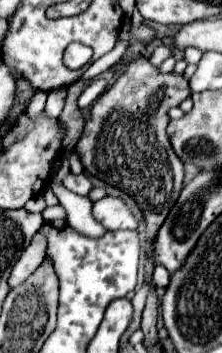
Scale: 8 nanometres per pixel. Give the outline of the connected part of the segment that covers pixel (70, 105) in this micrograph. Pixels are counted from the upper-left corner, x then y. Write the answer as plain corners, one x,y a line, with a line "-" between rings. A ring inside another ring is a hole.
79,81
67,87
67,101
65,101
65,109
59,117
59,121
65,125
65,135
63,135
63,151
71,151
75,147
75,143
79,141
79,135
83,131
83,115
77,107
77,97
79,93
89,85
89,81

